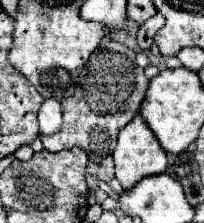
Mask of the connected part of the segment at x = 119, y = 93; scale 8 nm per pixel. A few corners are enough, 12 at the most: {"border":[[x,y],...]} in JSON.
{"border":[[105,37],[61,101],[51,153],[101,163],[141,107],[135,51]]}

